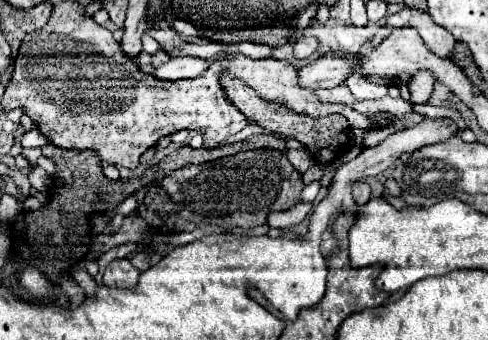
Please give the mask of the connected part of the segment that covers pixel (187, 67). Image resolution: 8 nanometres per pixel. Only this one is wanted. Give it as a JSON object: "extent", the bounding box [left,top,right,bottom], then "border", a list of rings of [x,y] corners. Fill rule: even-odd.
{"extent":[153,56,209,80],"border":[[[185,56],[185,58],[171,58],[169,62],[161,64],[155,68],[153,76],[159,80],[183,80],[183,78],[197,78],[207,70],[209,62],[205,62],[203,58],[193,58],[193,56]]]}

